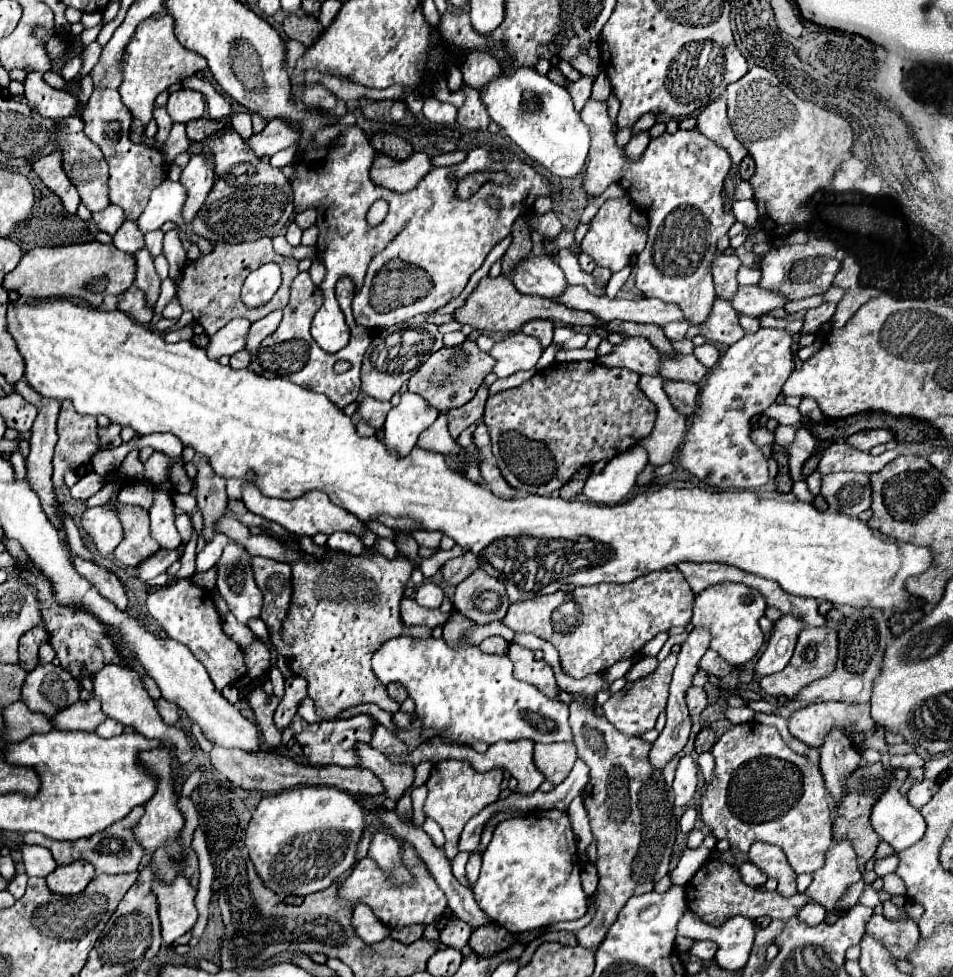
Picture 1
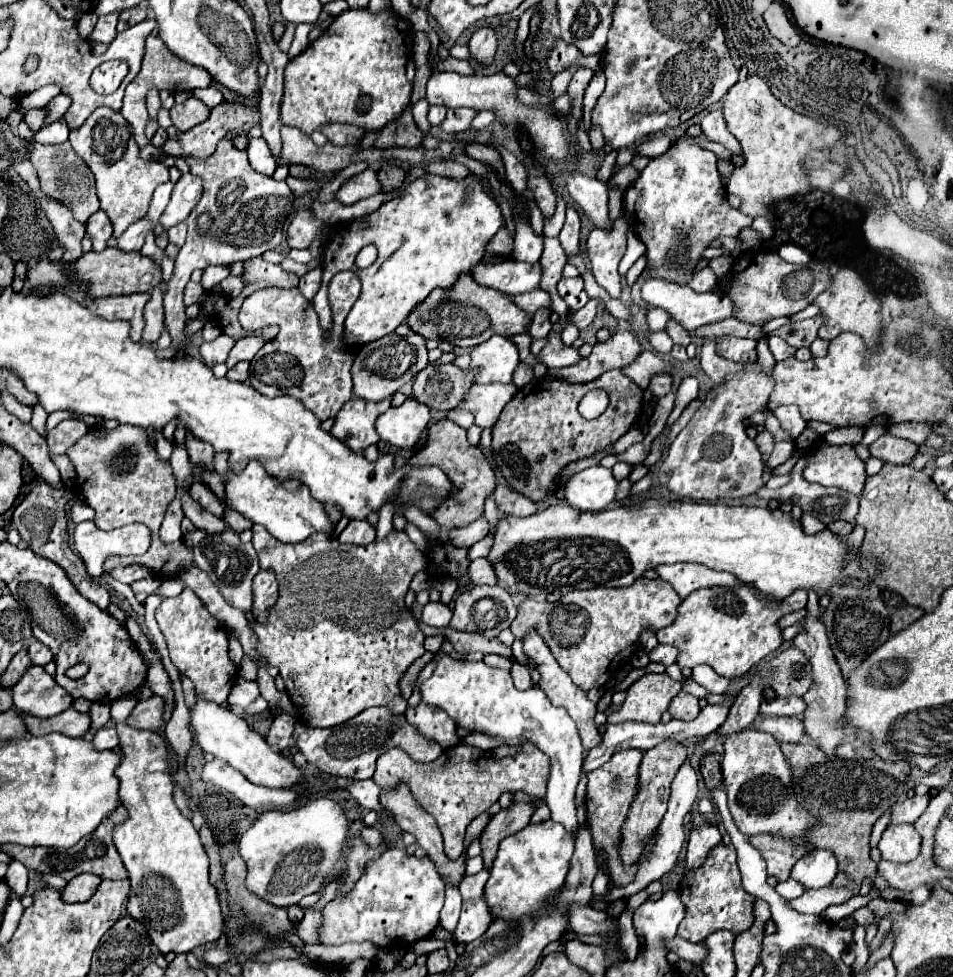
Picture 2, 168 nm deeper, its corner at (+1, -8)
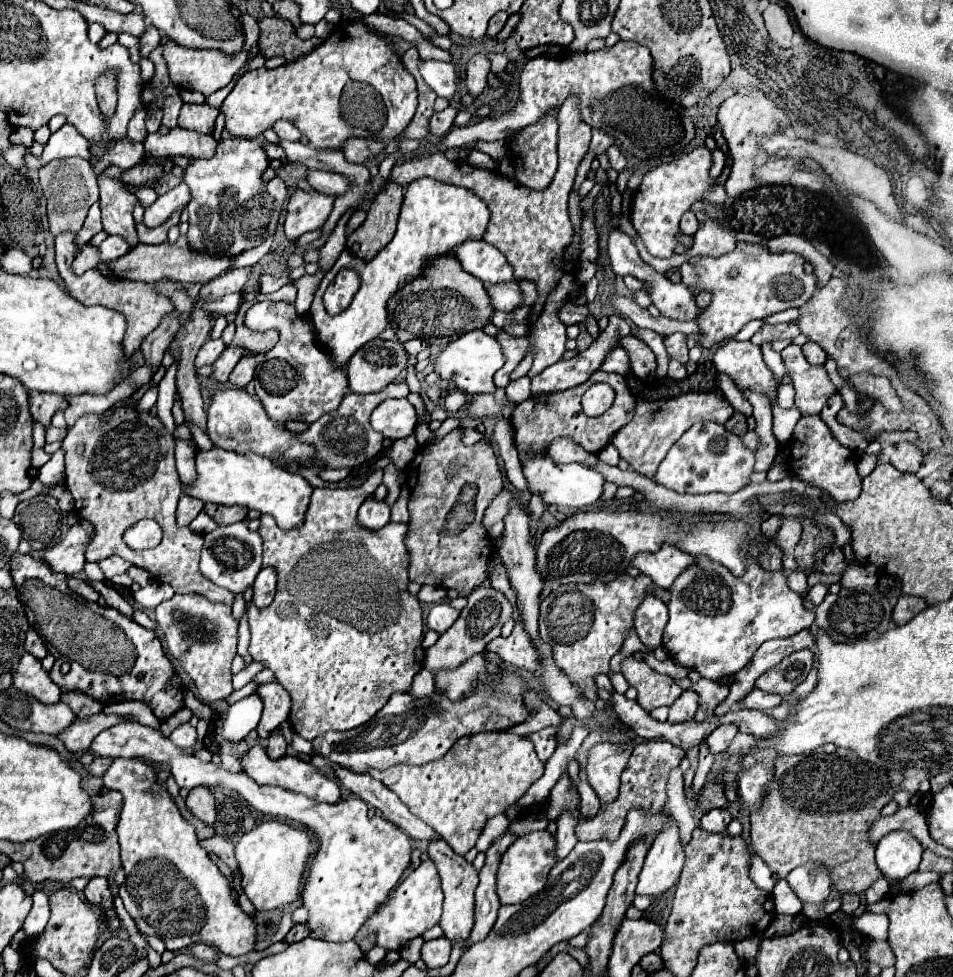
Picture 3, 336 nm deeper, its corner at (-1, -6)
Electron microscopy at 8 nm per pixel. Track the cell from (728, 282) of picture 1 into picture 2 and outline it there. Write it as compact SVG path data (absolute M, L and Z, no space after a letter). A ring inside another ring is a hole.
M705 267L705 269L697 271L693 281L689 283L689 287L695 289L695 291L713 291L713 289L717 289L717 285L719 285L719 279L711 271L711 267Z

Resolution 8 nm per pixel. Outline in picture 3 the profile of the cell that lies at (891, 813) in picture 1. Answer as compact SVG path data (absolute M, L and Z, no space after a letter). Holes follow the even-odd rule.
M893 831L877 843L875 861L883 877L887 877L889 881L901 881L917 871L921 863L921 853L923 847L911 833Z

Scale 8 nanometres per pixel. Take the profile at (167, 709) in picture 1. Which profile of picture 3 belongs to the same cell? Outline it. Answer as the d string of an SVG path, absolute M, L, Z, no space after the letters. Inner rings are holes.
M97 713L85 719L75 719L75 723L71 723L71 727L67 727L67 731L61 731L57 735L57 739L71 751L71 753L81 753L87 751L91 745L91 739L95 735L99 735L101 731L113 727L115 723L123 723L127 719L117 717L117 715L105 715L105 713Z

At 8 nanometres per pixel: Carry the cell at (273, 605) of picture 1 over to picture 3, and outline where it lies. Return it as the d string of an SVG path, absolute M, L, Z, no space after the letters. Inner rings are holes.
M265 567L259 571L255 583L253 583L253 603L263 609L267 607L275 597L275 585L277 585L277 573L273 567Z

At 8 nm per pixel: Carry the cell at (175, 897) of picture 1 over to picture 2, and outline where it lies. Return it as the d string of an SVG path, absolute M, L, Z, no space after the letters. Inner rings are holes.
M123 697L111 703L111 719L115 721L115 729L119 733L121 755L123 755L123 761L117 767L115 775L121 781L121 787L119 787L121 803L129 811L129 819L123 825L119 825L113 833L113 843L131 879L127 913L147 927L151 941L161 953L169 953L169 951L189 953L191 949L199 945L205 945L221 937L221 927L223 927L221 907L217 899L217 889L209 883L209 859L199 841L199 833L195 831L193 823L183 817L173 801L175 785L171 777L173 777L175 757L171 757L171 749L159 733L133 729L131 725L127 725L127 717L135 705L137 705L137 697Z

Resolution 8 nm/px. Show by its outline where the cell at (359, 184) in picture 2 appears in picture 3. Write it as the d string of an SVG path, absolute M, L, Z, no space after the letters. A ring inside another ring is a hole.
M307 169L307 181L315 191L325 195L341 195L351 187L351 183L343 175L319 169Z

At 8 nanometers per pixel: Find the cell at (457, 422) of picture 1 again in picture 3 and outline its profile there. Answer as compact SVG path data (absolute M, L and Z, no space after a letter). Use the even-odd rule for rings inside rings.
M453 429L441 441L421 447L409 465L411 519L405 547L409 551L409 581L471 593L487 579L487 563L495 555L495 549L489 547L493 541L483 529L483 513L503 489L503 479L489 439L467 447L461 443L461 433L461 429ZM465 489L475 495L467 497Z

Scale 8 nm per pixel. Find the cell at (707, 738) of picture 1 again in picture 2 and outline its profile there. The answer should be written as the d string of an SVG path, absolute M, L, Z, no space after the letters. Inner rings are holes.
M719 753L703 755L703 759L701 759L701 775L703 775L703 781L705 781L705 785L709 789L721 785L723 777L721 777L721 755Z

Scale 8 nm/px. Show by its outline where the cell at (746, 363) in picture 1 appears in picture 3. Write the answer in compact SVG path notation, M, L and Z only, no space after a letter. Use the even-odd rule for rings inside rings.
M707 421L695 423L667 453L655 471L655 483L677 491L677 493L735 493L749 483L749 475L753 473L755 455L749 451L741 439L723 425Z

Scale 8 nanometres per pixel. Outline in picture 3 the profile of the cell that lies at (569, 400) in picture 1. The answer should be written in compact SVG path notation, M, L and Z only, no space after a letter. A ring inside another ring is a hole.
M595 371L583 385L577 385L577 387L567 389L563 393L535 395L535 397L529 397L527 401L519 403L515 413L513 413L513 419L511 419L513 439L515 439L515 445L517 445L519 453L525 453L525 449L531 449L531 451L537 451L537 453L545 453L549 441L553 441L557 437L571 437L575 443L583 445L585 451L599 453L611 441L611 435L615 435L621 427L625 427L631 421L633 409L635 409L635 397L629 393L625 377L619 375L619 373ZM595 383L615 385L617 397L615 397L615 403L607 409L605 415L587 417L583 413L583 409L581 409L581 395Z

